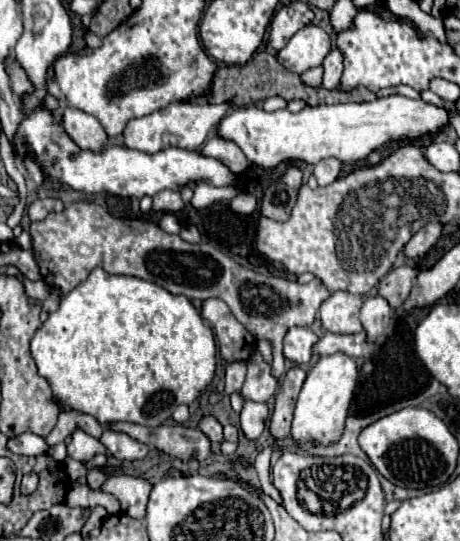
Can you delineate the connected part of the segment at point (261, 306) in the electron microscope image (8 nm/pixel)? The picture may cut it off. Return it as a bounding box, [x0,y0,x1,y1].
[30,202,330,378]

